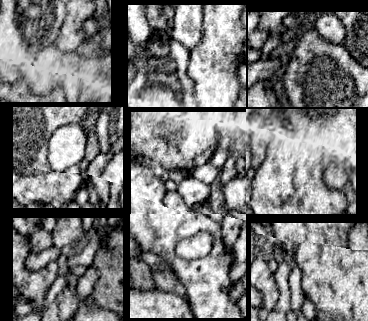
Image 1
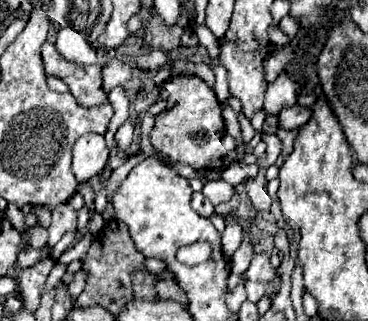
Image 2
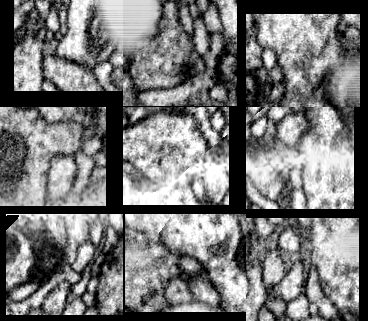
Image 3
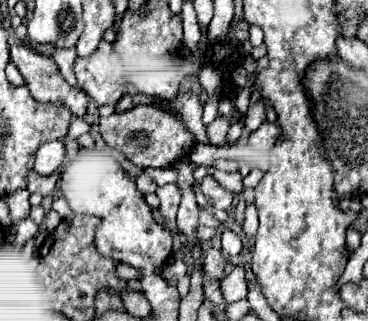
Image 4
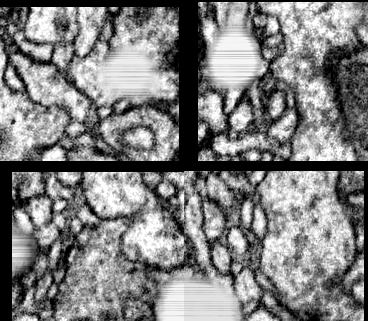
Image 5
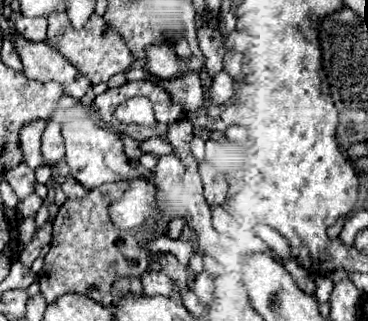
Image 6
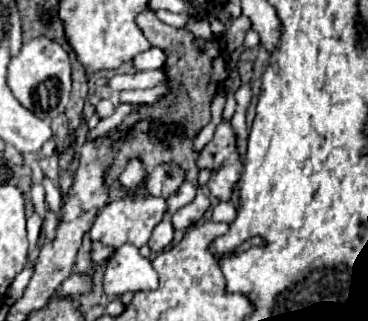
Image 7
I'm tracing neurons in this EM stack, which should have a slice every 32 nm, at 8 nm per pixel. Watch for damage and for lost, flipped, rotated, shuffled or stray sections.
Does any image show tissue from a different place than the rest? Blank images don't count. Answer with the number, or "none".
7

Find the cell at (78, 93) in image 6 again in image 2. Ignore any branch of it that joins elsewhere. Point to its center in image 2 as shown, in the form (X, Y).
(85, 82)

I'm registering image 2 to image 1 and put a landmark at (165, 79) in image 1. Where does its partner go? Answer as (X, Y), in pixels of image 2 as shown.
(196, 67)

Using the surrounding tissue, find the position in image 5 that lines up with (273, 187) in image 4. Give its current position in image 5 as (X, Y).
(279, 183)

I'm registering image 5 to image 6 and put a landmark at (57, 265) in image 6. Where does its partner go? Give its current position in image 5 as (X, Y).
(70, 293)

